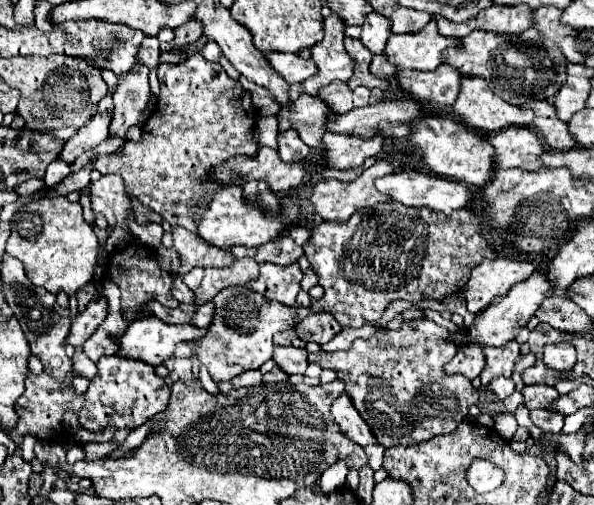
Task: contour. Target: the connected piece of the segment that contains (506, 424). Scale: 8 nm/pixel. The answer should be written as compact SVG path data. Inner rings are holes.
M498 413L496 415L496 419L494 419L494 429L506 439L506 441L510 441L512 439L512 435L514 435L514 431L516 431L516 421L514 421L514 417L512 415L508 415L508 413Z

